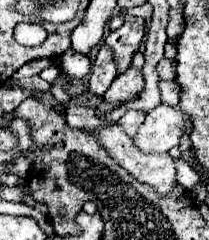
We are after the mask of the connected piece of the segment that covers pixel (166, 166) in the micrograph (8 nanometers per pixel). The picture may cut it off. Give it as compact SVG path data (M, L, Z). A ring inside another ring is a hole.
M118 123L100 129L98 139L116 163L120 163L130 175L134 175L142 183L152 185L156 193L168 195L176 189L174 159L168 153L160 155L160 153L140 151L134 139L128 137Z

